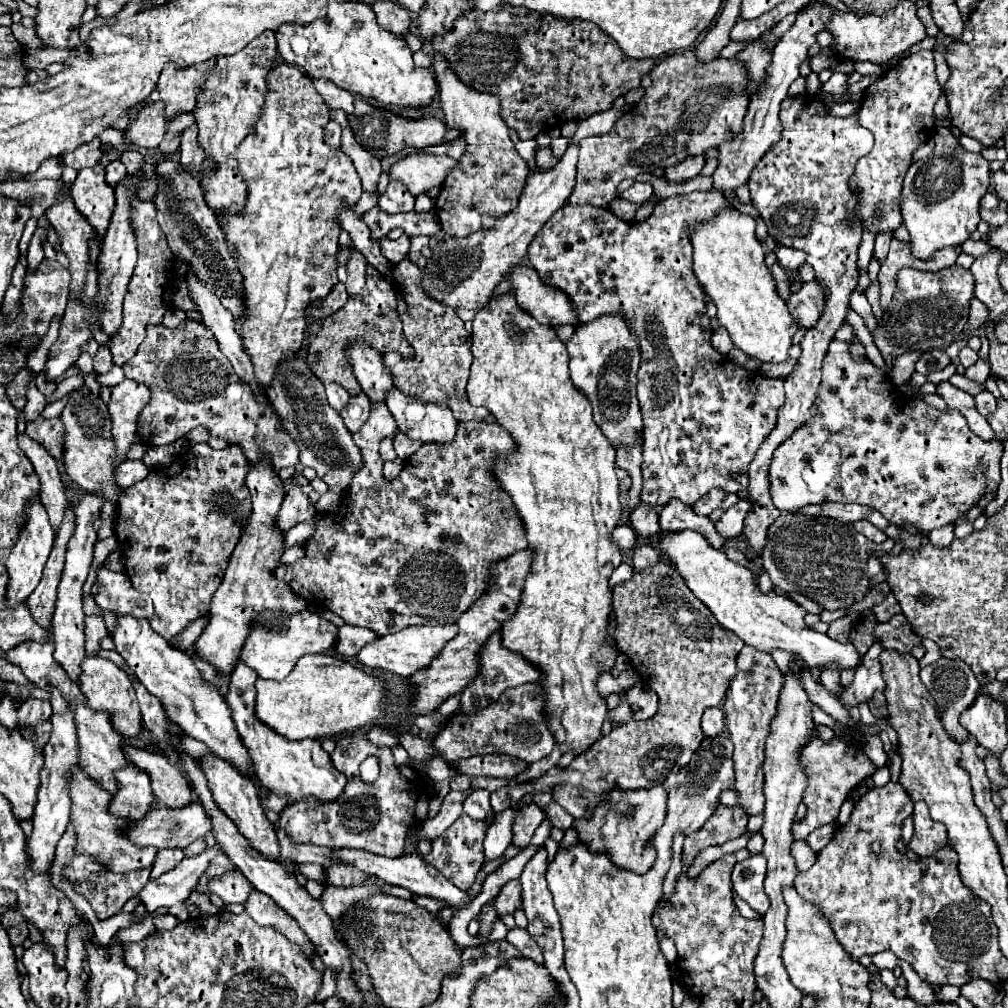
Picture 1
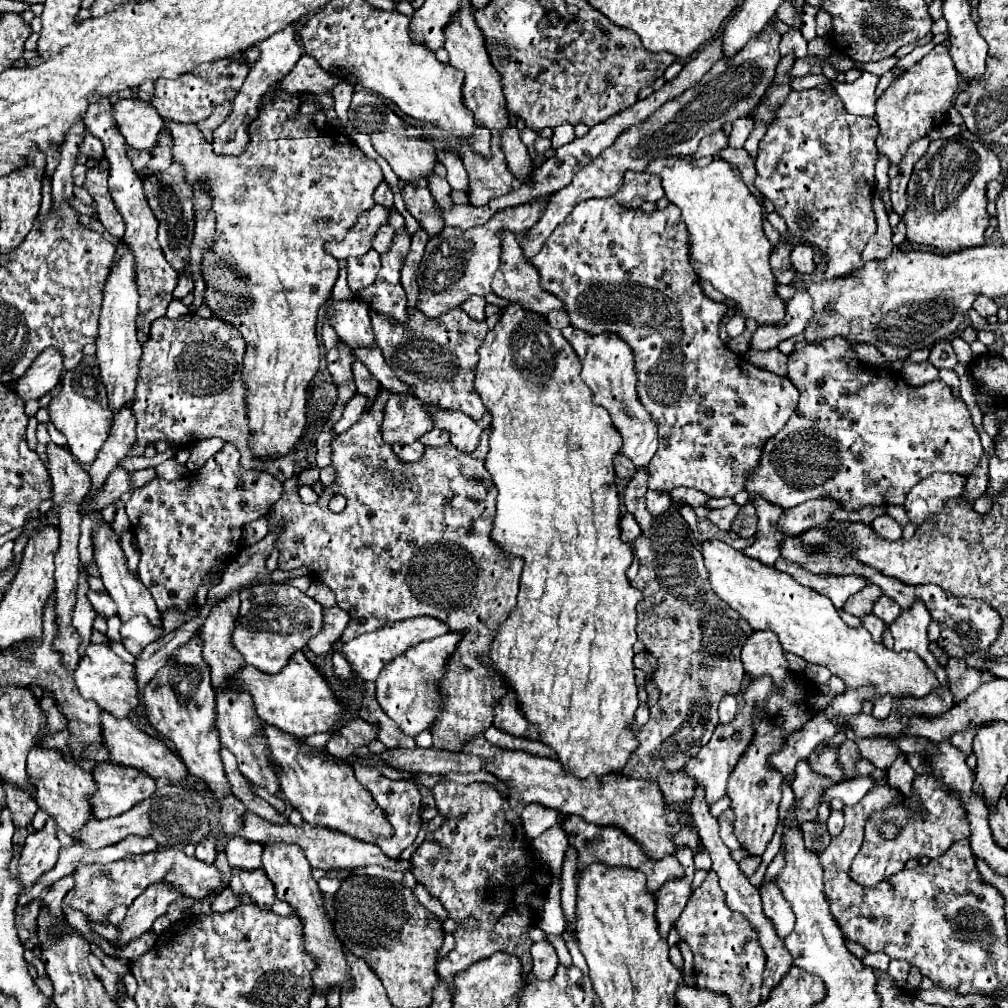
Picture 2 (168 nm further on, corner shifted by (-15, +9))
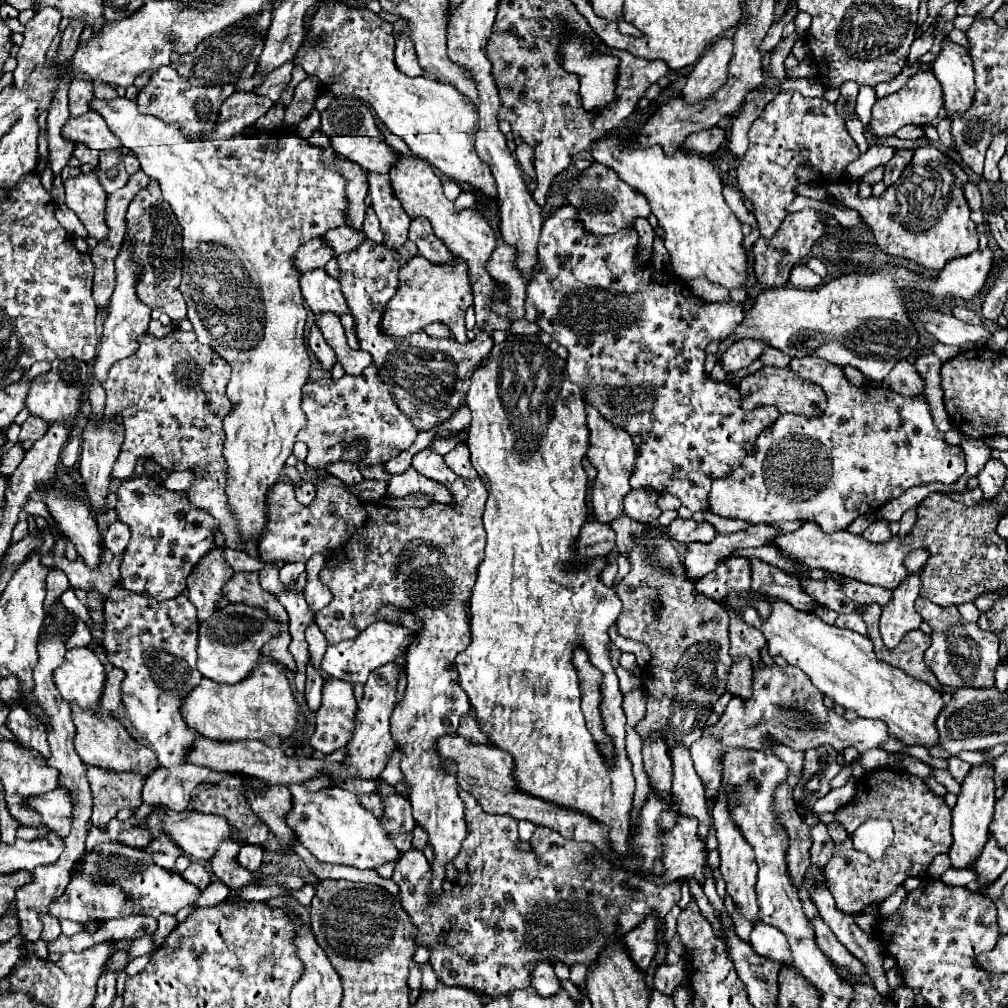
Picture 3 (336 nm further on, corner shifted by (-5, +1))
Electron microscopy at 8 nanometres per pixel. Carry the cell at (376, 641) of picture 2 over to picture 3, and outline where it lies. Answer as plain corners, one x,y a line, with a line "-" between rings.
376,622
372,626
368,626
364,632
360,632
354,640
344,640
336,646
328,646
324,658
322,658
322,670
334,678
352,682
352,684
366,684
368,674
372,670
376,670
382,664
394,662
396,656
400,656
402,644
408,642
408,646
418,640
418,636
414,632
406,632
406,628
396,626
392,622

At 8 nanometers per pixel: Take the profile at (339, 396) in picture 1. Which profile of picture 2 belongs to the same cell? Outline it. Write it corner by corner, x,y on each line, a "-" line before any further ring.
338,340
338,344
332,350
328,350
326,360
328,360
328,370
332,374
332,380
338,386
352,382
354,356
352,356
352,348
348,348
348,344
344,344
344,340

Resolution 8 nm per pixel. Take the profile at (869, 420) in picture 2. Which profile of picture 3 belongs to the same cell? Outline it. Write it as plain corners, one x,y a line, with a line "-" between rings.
794,358
790,368
802,380
810,380
824,388
828,404
822,416
780,414
780,418
758,436
754,450
742,466
724,478
714,480
710,492
710,508
726,518
740,518
748,524
780,524
784,520
806,518
822,526
824,532
848,528
858,516
876,514
890,498
898,498
904,490
926,484
952,484
966,472
966,460
960,446
944,440
944,432
934,426
928,398
918,394
904,398
882,386
858,388
848,384
842,368
822,358

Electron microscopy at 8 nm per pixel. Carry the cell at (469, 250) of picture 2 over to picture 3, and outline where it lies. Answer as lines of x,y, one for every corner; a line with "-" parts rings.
416,254
412,260
408,260
400,274
400,288
396,296
386,304
384,316
382,316
382,330
390,336
410,336
414,332
424,330
426,326
434,322
446,324
458,342
468,342
466,326
464,326
464,312
472,304
472,282
468,276
468,264
464,260
450,260
450,264
430,264
424,256

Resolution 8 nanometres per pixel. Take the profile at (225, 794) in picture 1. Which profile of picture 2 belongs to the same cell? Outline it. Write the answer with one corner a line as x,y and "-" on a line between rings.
268,844
268,848
264,848
264,854
262,854
262,866
264,866
270,882
274,884
278,900
288,902
294,908
294,912
298,914
298,918
302,920
304,950
316,962
316,968
312,972
314,992
326,996
332,988
342,990
344,986
348,986
352,982
350,966
346,962
344,948
332,930
332,920
324,908
322,892
318,890
318,884
312,878
312,868
310,868
308,860
304,860
304,852
300,852
298,848
288,848
288,844

